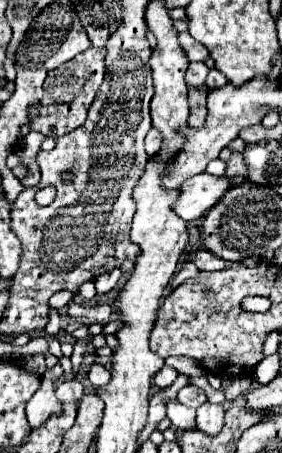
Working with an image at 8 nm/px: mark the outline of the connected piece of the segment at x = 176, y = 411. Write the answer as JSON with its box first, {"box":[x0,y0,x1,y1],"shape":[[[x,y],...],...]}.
{"box":[168,401,196,431],"shape":[[[178,401],[168,403],[168,419],[178,431],[190,431],[196,429],[196,411],[190,407],[184,407]]]}

